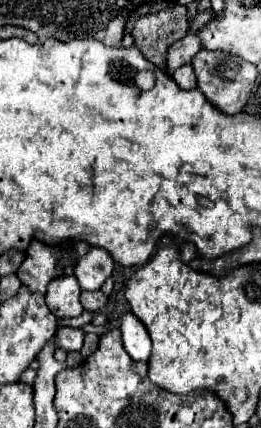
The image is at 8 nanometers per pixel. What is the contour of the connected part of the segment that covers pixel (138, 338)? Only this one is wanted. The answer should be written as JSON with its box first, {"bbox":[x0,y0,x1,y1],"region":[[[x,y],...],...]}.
{"bbox":[84,312,150,362],"region":[[[126,312],[120,318],[106,322],[104,326],[92,326],[92,324],[88,324],[84,330],[102,336],[102,334],[114,330],[114,328],[120,330],[122,344],[124,344],[124,348],[126,348],[126,352],[130,354],[132,360],[146,362],[150,358],[150,336],[148,336],[144,324],[132,312]]]}

